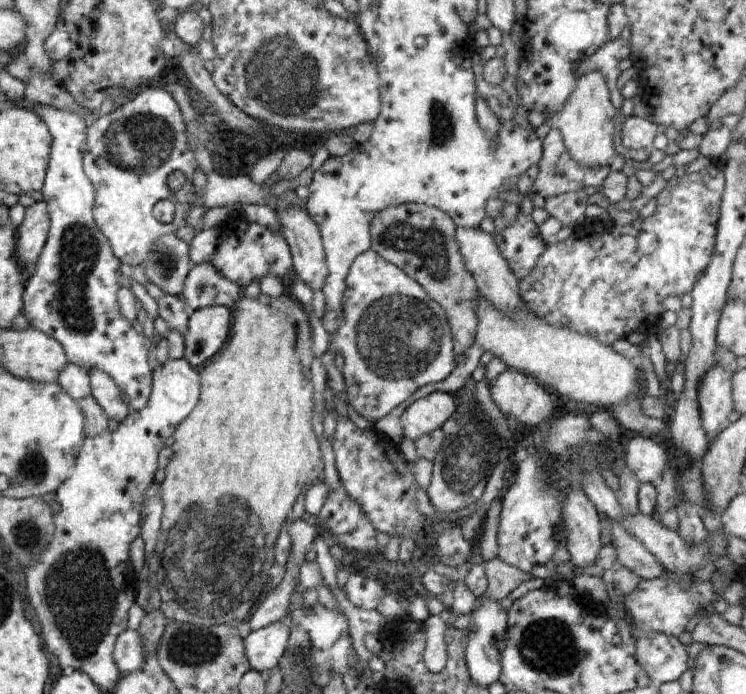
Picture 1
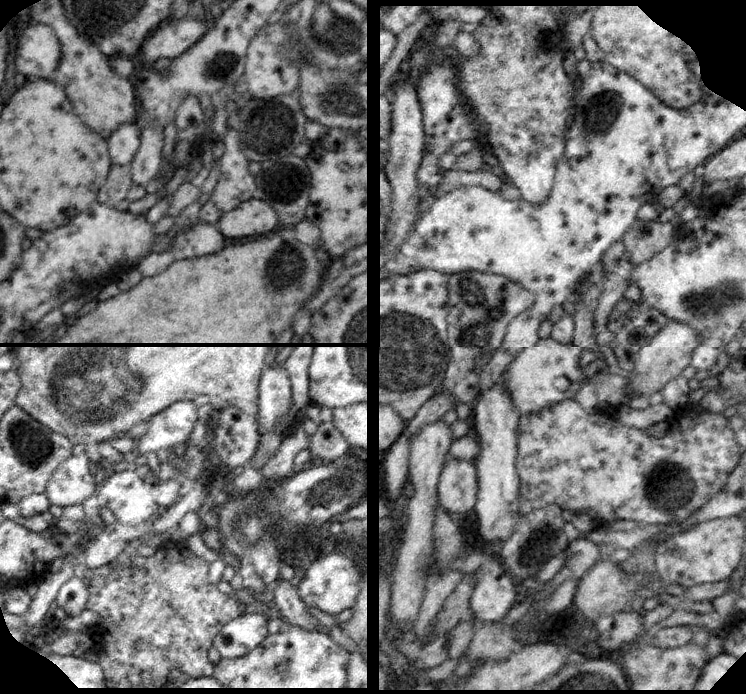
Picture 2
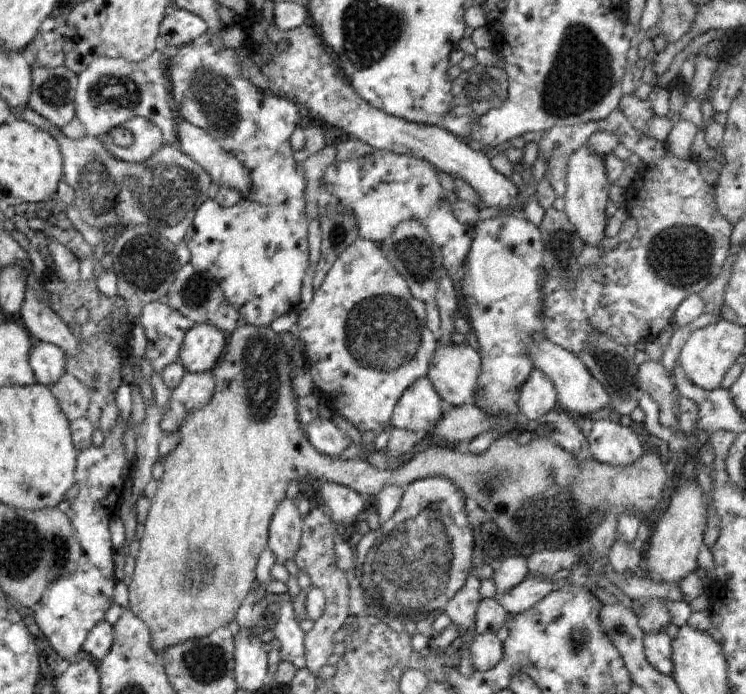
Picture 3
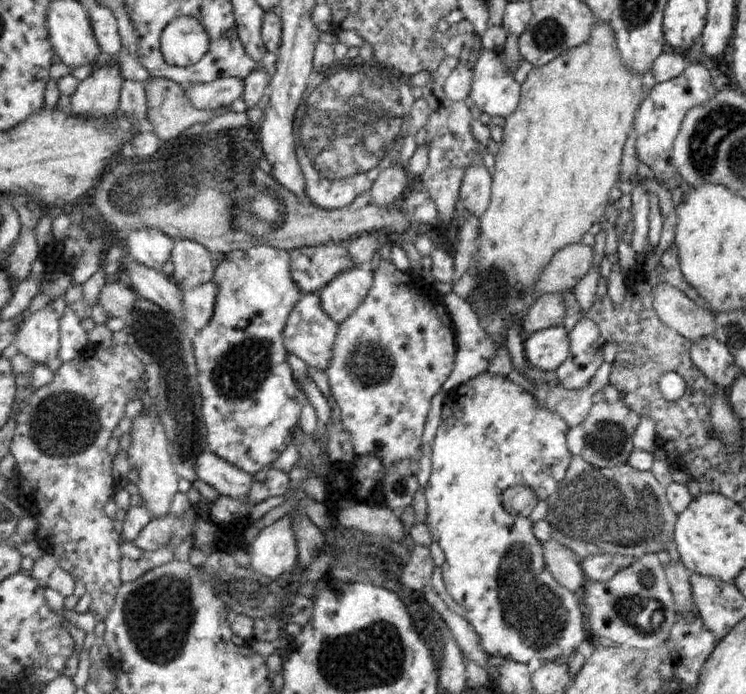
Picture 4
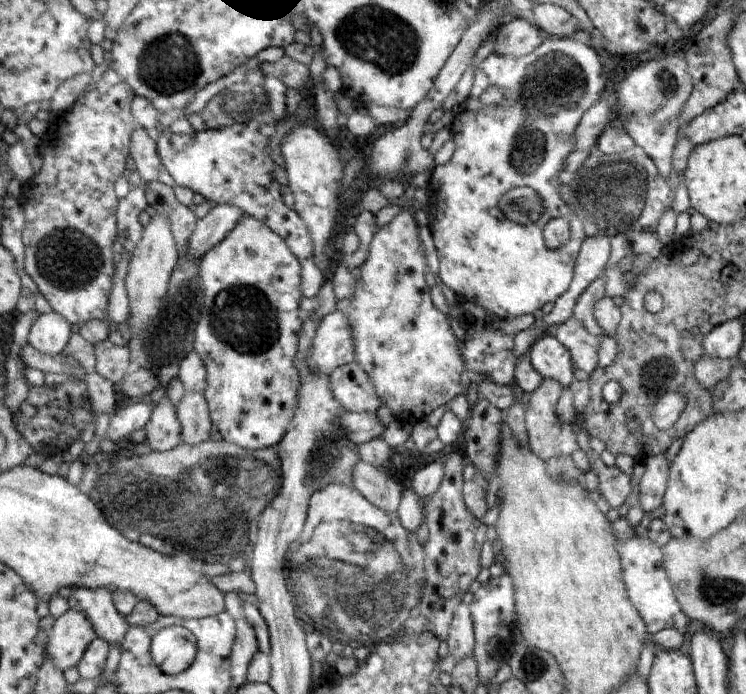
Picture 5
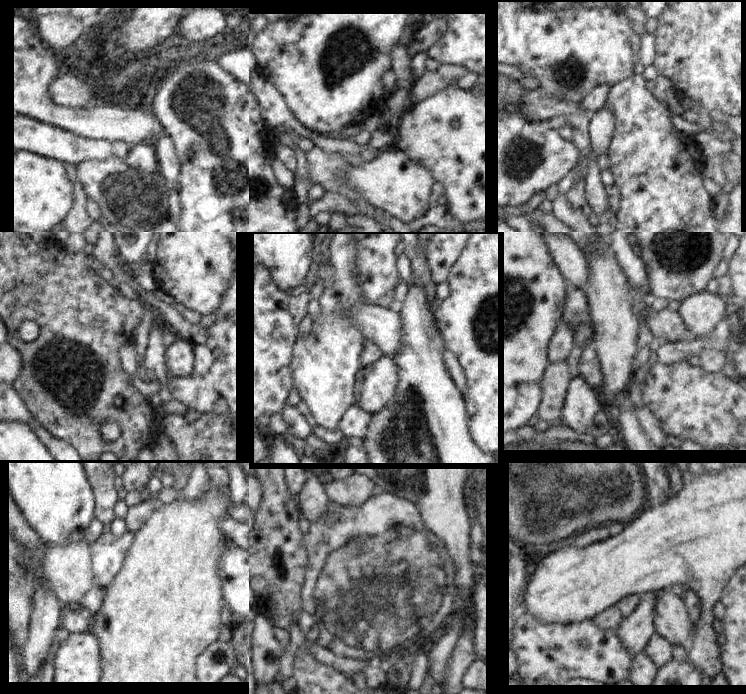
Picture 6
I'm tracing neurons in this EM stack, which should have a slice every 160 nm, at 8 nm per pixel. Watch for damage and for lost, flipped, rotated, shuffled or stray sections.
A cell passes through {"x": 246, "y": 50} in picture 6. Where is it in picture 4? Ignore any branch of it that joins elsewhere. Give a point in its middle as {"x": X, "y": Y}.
{"x": 514, "y": 677}

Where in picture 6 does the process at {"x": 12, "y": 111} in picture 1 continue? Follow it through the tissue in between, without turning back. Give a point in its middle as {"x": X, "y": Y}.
{"x": 37, "y": 195}

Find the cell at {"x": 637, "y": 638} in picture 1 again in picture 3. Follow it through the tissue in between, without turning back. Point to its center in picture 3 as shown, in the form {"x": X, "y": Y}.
{"x": 658, "y": 647}

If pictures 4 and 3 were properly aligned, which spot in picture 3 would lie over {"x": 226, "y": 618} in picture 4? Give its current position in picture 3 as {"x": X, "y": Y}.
{"x": 509, "y": 70}

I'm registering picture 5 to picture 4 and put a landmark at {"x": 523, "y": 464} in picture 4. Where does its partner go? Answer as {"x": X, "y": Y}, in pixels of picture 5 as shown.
{"x": 527, "y": 236}

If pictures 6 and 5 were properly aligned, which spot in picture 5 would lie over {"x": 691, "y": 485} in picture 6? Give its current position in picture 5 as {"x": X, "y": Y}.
{"x": 65, "y": 494}

